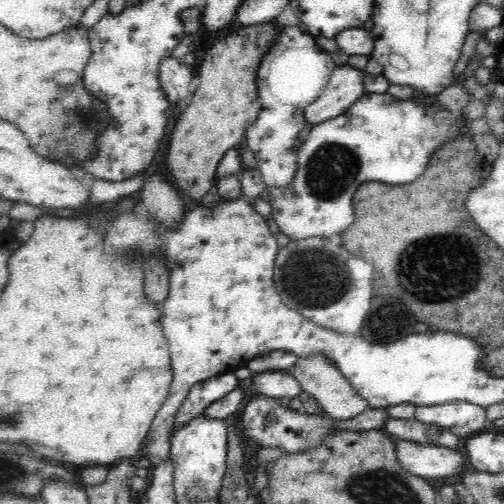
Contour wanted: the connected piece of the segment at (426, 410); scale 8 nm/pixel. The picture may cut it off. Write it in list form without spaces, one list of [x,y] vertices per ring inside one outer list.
[[[466,401],[416,407],[413,417],[424,424],[449,430],[458,438],[468,438],[468,434],[474,436],[480,428],[489,426],[485,408]]]

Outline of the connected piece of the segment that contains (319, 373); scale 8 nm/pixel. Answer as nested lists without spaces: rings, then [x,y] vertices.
[[[314,354],[308,358],[297,358],[296,362],[292,365],[292,375],[303,391],[314,397],[315,402],[318,402],[319,408],[326,412],[326,416],[332,419],[345,421],[352,419],[353,416],[360,415],[369,407],[367,400],[364,400],[358,391],[354,390],[351,383],[342,375],[338,367],[330,362],[330,359],[323,358],[322,354]]]

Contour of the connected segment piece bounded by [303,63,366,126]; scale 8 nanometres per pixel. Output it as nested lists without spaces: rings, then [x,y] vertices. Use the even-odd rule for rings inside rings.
[[[348,63],[336,67],[329,76],[320,96],[304,110],[306,123],[315,124],[341,115],[364,93],[366,72]]]

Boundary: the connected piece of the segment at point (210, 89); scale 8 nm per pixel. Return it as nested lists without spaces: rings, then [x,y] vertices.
[[[277,19],[248,26],[236,24],[228,34],[224,33],[224,37],[216,38],[212,48],[208,48],[204,52],[204,59],[196,70],[196,72],[200,72],[197,78],[200,80],[200,86],[194,92],[194,98],[188,104],[186,112],[180,116],[180,120],[172,132],[172,138],[170,138],[170,148],[168,148],[170,174],[176,182],[176,186],[192,200],[200,201],[200,198],[210,190],[213,185],[212,178],[214,178],[212,174],[216,174],[217,164],[226,151],[242,143],[246,129],[257,119],[260,110],[256,84],[258,60],[262,60],[262,52],[267,52],[274,46],[279,26]]]

